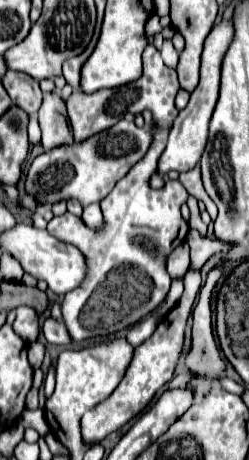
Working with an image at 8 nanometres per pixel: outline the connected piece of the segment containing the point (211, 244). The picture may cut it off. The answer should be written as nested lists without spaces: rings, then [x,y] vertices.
[[[190,230],[186,236],[186,242],[190,246],[190,258],[192,258],[192,266],[194,268],[202,268],[204,262],[216,254],[216,252],[228,252],[230,250],[230,242],[222,242],[216,238],[208,238],[208,236],[200,236],[198,230]]]

